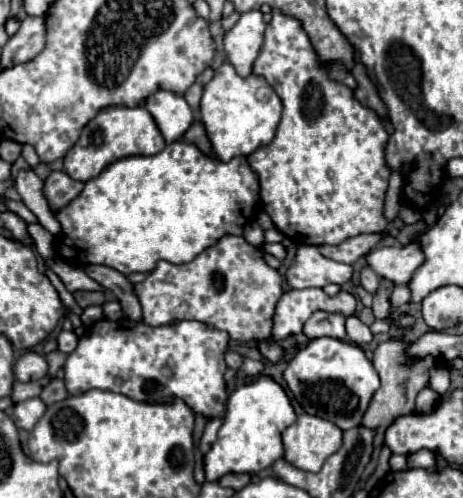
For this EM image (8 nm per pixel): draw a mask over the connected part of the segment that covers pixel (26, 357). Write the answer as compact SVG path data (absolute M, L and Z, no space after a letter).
M27 352L15 362L15 378L19 382L41 380L43 376L47 376L47 362L41 354Z

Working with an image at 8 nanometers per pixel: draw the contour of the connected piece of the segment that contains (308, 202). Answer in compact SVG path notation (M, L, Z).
M273 10L253 72L263 76L283 102L283 116L273 142L247 156L251 168L259 174L261 200L275 226L291 242L315 246L341 244L357 234L385 232L389 226L383 208L391 174L391 168L385 162L389 134L375 110L363 106L343 82L329 78L329 68L317 58L301 20L283 14L281 10Z

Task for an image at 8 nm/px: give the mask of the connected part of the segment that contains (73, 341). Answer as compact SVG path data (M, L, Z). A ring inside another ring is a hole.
M71 330L71 332L61 332L59 334L59 338L57 338L57 342L59 342L59 350L61 352L65 352L65 354L71 354L75 348L77 348L77 342L79 342L79 338L77 338L77 334Z

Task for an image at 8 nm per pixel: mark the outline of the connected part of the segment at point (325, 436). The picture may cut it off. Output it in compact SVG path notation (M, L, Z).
M301 414L283 430L285 460L301 470L319 472L321 464L341 446L341 436L343 432L333 422Z

